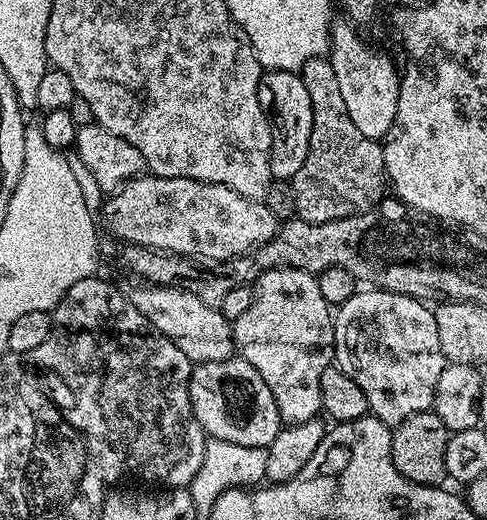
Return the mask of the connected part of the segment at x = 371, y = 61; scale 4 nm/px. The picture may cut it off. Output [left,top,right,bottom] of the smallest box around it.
[328,21,400,141]

